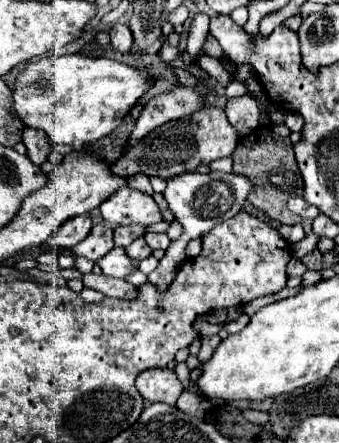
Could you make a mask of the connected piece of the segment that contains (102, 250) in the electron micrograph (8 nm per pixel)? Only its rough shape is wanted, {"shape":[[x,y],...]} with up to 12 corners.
{"shape":[[96,224],[70,252],[96,262],[114,248],[112,228]]}

